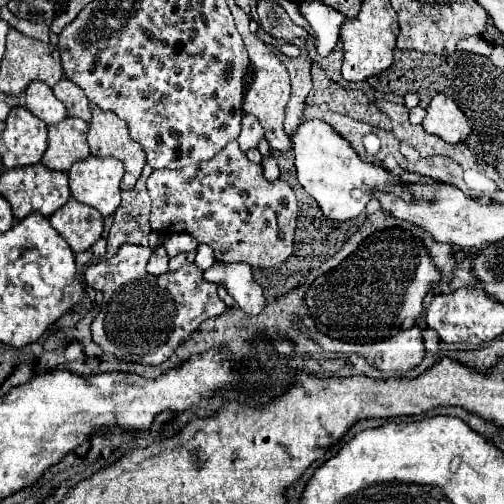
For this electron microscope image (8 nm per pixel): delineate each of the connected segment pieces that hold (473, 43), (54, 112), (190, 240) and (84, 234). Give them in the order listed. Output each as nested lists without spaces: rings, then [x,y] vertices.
[[[467,36],[467,38],[459,40],[457,50],[465,50],[465,52],[475,52],[475,54],[491,56],[493,46],[491,46],[487,40],[483,40],[481,36]]]
[[[31,82],[25,90],[25,108],[41,118],[47,126],[61,122],[67,116],[63,102],[59,102],[53,90],[43,82]]]
[[[171,234],[163,243],[165,250],[170,258],[177,254],[196,250],[199,243],[191,234]]]
[[[69,198],[69,202],[49,218],[49,222],[67,240],[73,252],[89,250],[103,234],[103,216],[75,198]]]

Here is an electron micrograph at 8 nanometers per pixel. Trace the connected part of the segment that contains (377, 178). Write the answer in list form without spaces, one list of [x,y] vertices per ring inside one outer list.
[[[303,120],[291,134],[291,142],[293,142],[293,152],[295,152],[295,168],[297,168],[297,178],[301,182],[301,186],[305,188],[305,192],[309,192],[317,204],[321,206],[323,214],[331,220],[351,220],[355,216],[359,216],[363,212],[363,208],[367,206],[367,202],[373,198],[373,192],[379,190],[379,192],[395,192],[399,196],[407,196],[407,192],[403,192],[403,184],[411,182],[413,178],[419,178],[419,176],[411,176],[411,174],[403,174],[403,176],[395,176],[393,172],[387,172],[383,170],[381,166],[377,164],[367,164],[363,162],[355,150],[351,148],[351,144],[341,138],[327,122],[323,120]]]

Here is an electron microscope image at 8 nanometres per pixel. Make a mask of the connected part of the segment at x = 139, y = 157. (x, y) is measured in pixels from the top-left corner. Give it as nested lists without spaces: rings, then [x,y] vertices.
[[[93,106],[93,118],[89,122],[89,148],[95,156],[113,156],[125,164],[125,176],[121,180],[123,190],[131,190],[145,166],[145,154],[141,146],[129,136],[127,124],[113,112],[103,112]]]

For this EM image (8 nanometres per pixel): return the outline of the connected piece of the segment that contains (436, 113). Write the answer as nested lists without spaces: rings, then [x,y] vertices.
[[[437,94],[431,100],[431,104],[427,106],[427,116],[421,122],[421,126],[425,128],[427,134],[435,134],[449,144],[463,142],[471,132],[467,116],[445,94]]]

